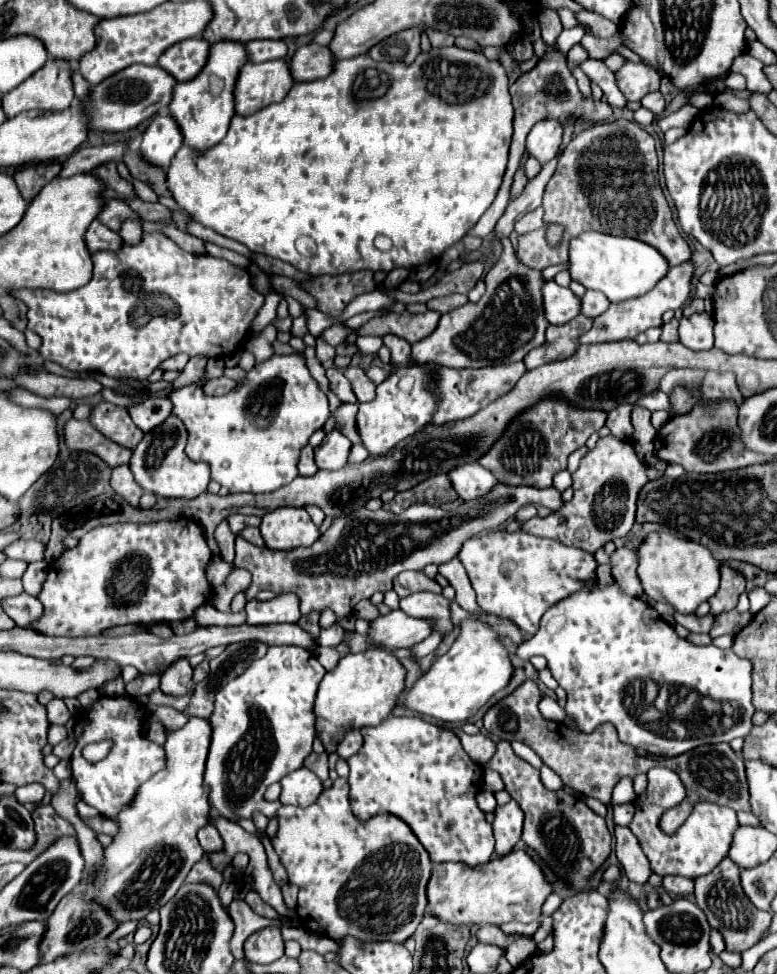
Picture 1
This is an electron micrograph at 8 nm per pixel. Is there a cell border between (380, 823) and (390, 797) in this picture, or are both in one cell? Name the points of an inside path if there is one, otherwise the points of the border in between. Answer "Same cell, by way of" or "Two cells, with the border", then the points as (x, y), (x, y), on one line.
Two cells, with the border (349, 794), (351, 812), (359, 820), (367, 821), (375, 816), (375, 814), (391, 813), (409, 824), (410, 831), (413, 831), (417, 838)

